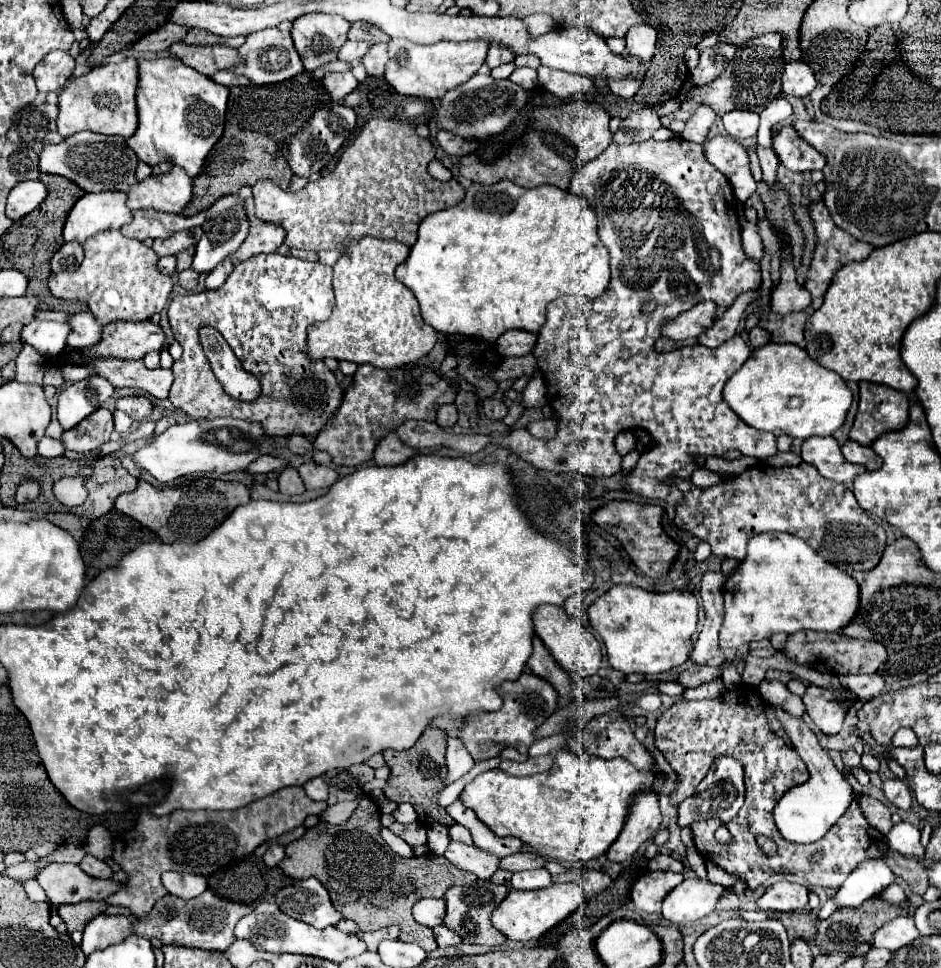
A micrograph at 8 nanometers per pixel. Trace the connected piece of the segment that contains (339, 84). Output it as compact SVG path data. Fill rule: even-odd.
M333 72L327 74L323 80L323 86L327 88L327 92L331 94L333 100L343 100L347 94L351 94L357 88L357 78L351 72Z

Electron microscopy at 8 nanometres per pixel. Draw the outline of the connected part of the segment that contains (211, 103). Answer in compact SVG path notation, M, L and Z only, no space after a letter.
M179 58L139 60L137 110L139 128L127 140L137 158L149 166L171 162L183 168L191 178L199 176L213 144L221 138L225 126L229 88L185 66Z

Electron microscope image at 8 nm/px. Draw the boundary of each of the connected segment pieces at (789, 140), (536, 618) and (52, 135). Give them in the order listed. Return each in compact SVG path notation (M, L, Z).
M785 124L777 128L771 136L771 148L779 162L793 172L811 172L821 170L825 166L825 156L811 148L805 140L799 140L793 126Z
M539 606L533 612L533 624L535 624L535 634L543 640L545 648L551 652L551 656L557 660L557 664L579 678L589 678L597 674L601 668L601 644L599 640L583 628L579 622L575 622L565 608L555 608L555 606Z
M45 102L39 106L25 106L13 116L7 138L13 144L21 144L23 148L31 148L39 154L47 144L63 140L55 128L57 114L59 108L55 104Z

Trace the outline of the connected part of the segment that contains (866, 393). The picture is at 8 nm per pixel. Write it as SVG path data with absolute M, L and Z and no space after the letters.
M861 382L859 412L849 438L861 446L871 446L883 432L905 428L909 422L909 396L889 386Z

